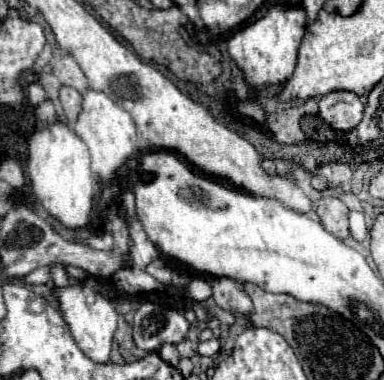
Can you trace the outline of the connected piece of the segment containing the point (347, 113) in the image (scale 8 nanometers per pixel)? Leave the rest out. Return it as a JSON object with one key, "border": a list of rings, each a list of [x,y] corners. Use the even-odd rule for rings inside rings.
{"border":[[[332,91],[320,97],[320,117],[334,129],[350,131],[364,115],[362,99],[352,91]]]}

